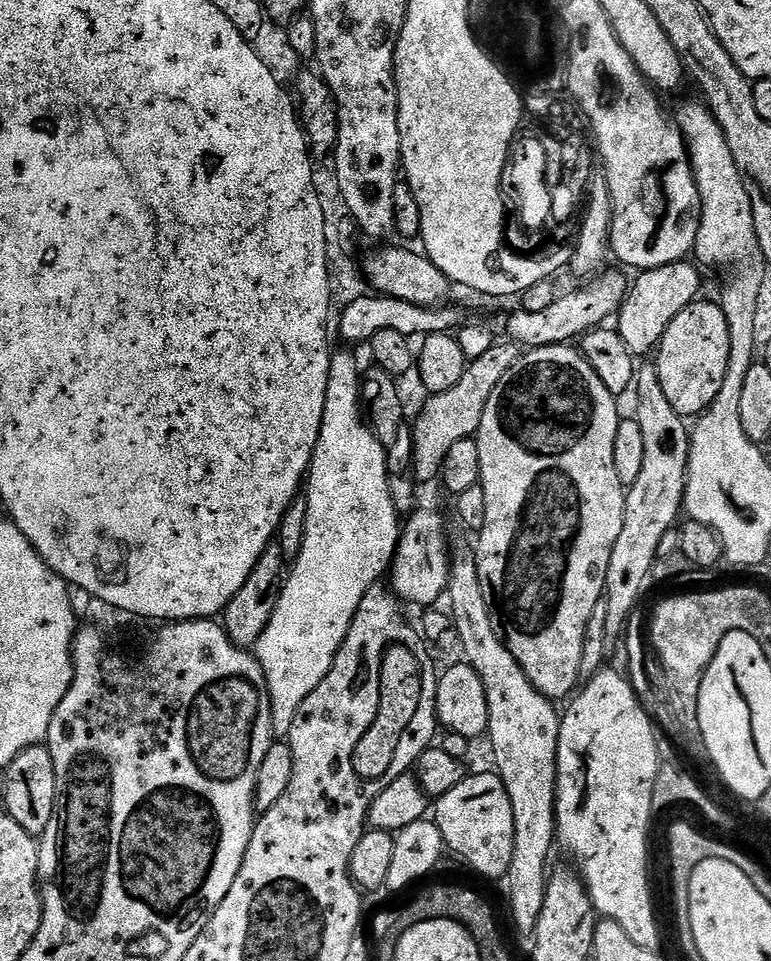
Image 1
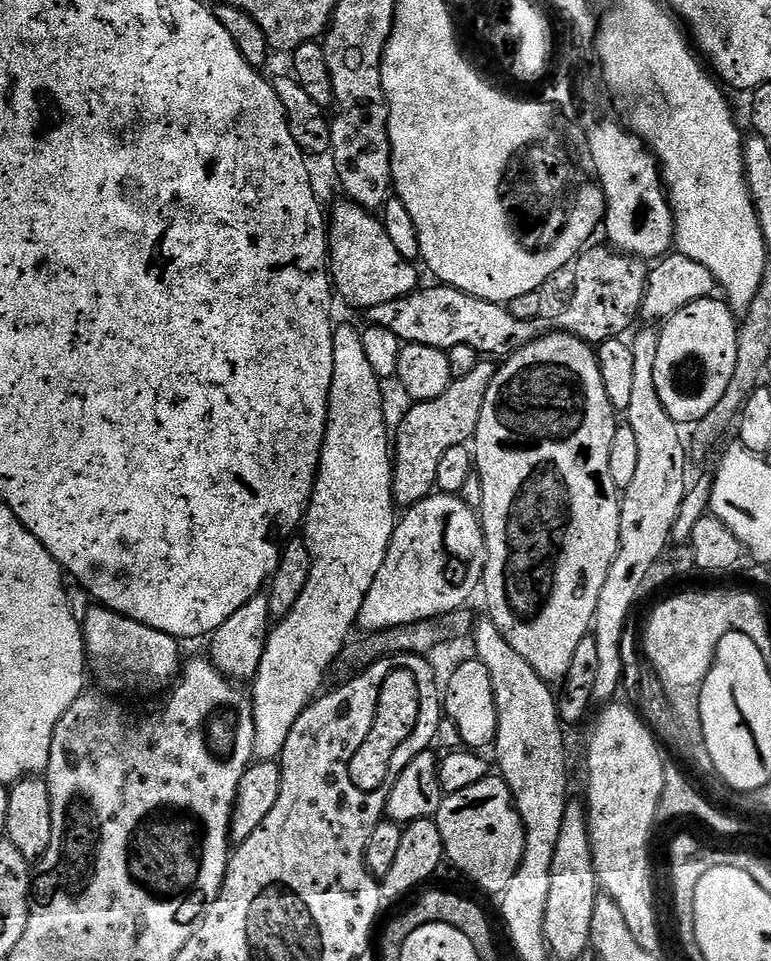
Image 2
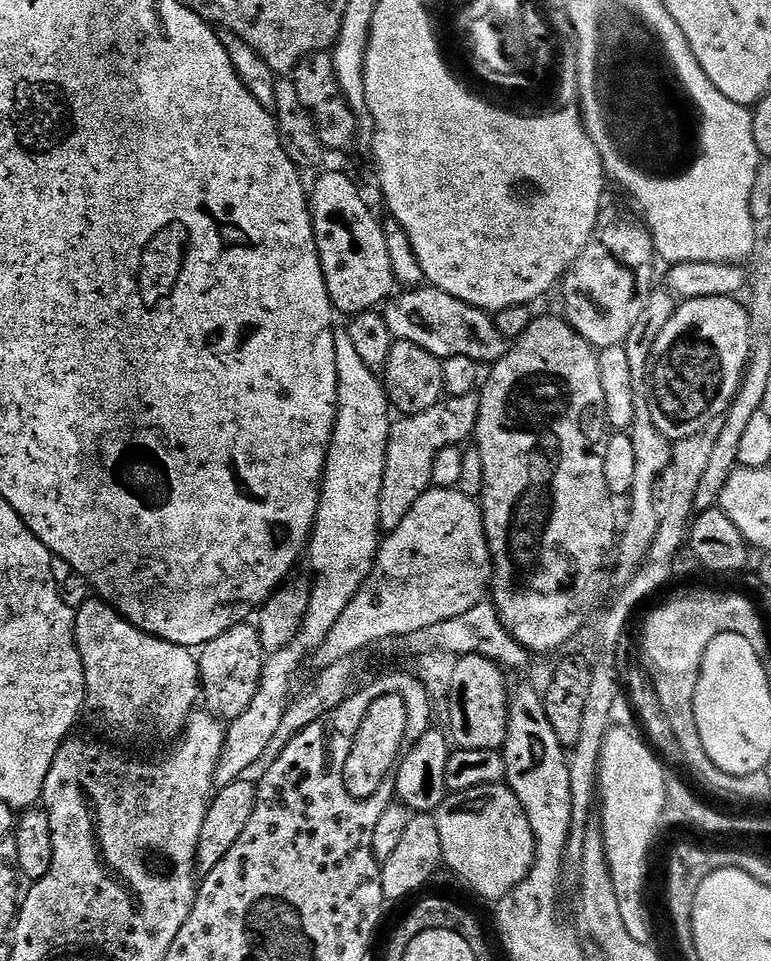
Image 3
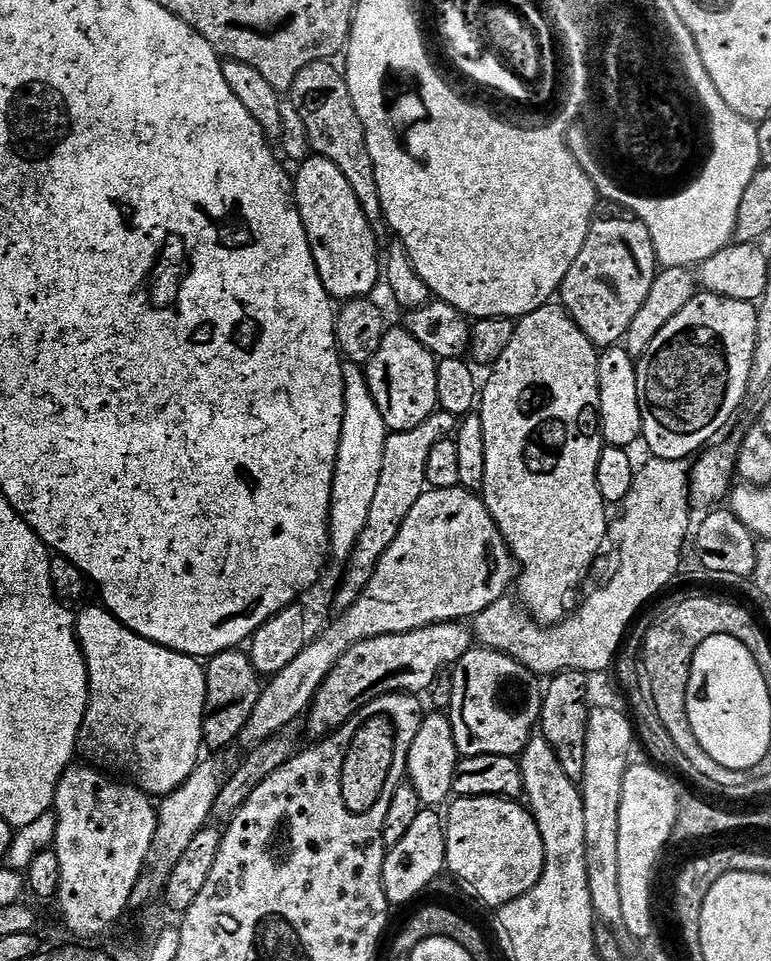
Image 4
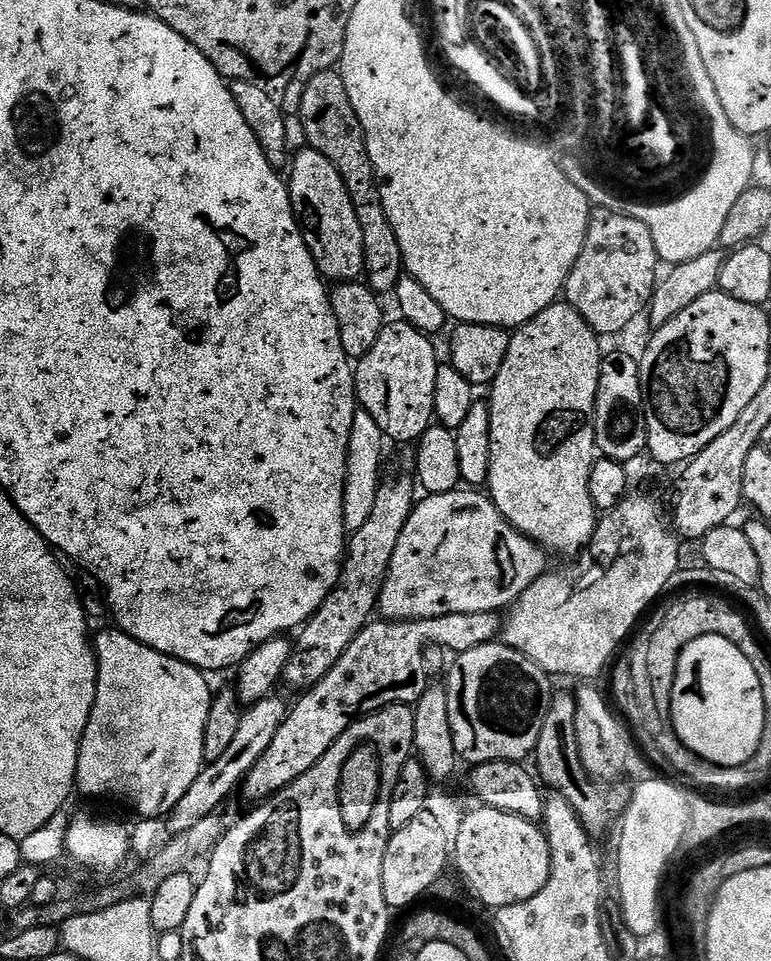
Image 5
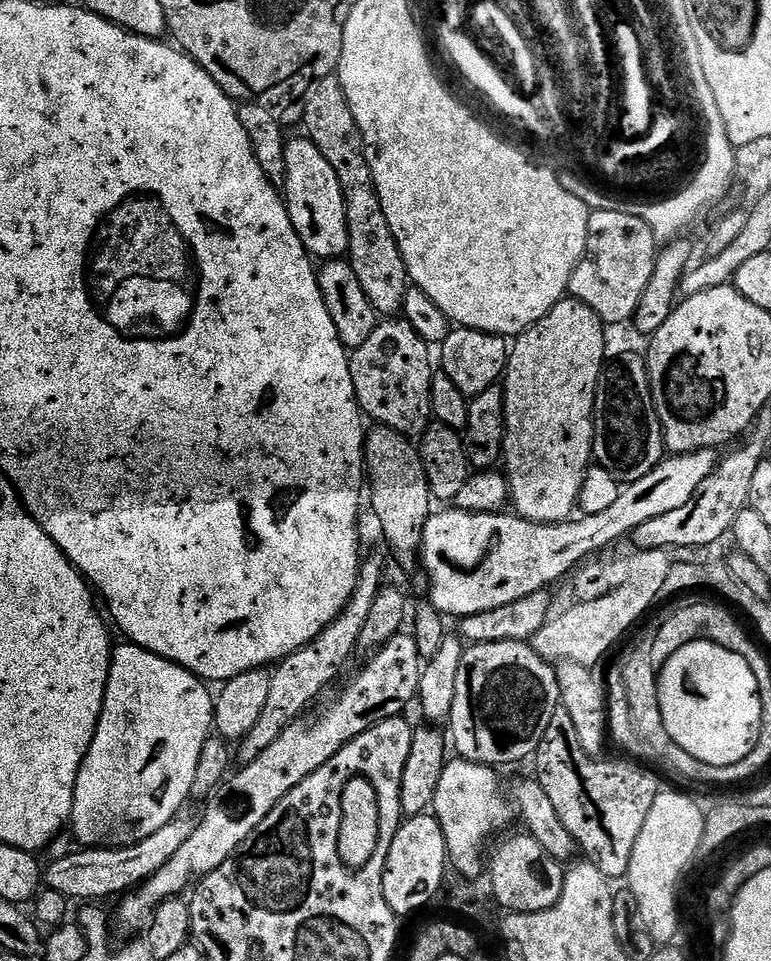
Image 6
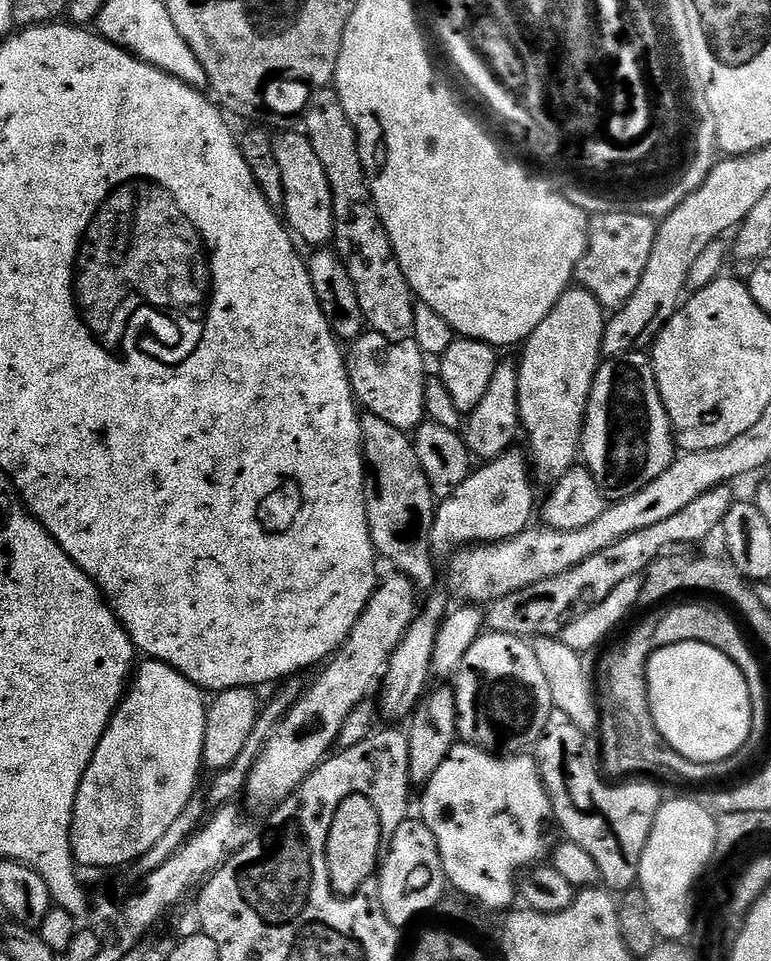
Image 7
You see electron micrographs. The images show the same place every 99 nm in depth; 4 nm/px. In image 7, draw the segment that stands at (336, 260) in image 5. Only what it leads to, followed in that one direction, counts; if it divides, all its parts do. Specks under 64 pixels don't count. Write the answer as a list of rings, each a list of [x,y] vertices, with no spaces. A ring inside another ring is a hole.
[[[303,131],[284,132],[275,137],[274,158],[278,158],[278,167],[282,169],[282,190],[284,191],[283,219],[293,237],[305,240],[312,246],[324,246],[336,234],[334,222],[334,202],[326,170],[322,170],[322,158],[318,158],[314,146],[310,146]]]

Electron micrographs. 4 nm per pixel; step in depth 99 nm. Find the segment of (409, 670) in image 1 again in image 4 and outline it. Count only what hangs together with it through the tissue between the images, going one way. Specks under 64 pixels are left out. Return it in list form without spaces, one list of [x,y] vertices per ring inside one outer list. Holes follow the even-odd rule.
[[[378,712],[378,714],[370,714],[358,734],[354,736],[352,740],[352,746],[348,750],[348,756],[346,756],[346,766],[344,766],[344,778],[342,778],[342,790],[344,790],[344,808],[350,812],[350,814],[368,814],[372,812],[373,808],[376,808],[376,804],[380,803],[381,796],[384,796],[385,788],[388,788],[388,779],[392,774],[392,768],[394,765],[394,758],[396,758],[396,744],[398,744],[398,728],[396,728],[395,717],[390,712]]]

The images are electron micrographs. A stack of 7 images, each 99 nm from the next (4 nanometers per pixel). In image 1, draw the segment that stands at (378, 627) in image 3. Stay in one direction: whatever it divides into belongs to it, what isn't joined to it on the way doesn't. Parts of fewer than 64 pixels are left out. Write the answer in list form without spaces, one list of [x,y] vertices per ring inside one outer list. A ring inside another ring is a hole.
[[[413,511],[403,521],[396,556],[390,565],[390,587],[401,601],[432,606],[448,591],[448,579],[452,576],[450,544],[448,548],[448,532],[444,529],[443,518],[436,512],[420,511]]]

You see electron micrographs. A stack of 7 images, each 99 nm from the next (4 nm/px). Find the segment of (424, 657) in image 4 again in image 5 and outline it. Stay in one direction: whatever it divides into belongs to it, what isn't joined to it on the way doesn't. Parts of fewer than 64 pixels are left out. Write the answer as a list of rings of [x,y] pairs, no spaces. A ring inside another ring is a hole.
[[[500,612],[478,614],[442,614],[429,620],[401,620],[393,622],[383,618],[370,622],[350,642],[350,650],[334,662],[334,670],[322,678],[313,688],[307,689],[297,704],[293,703],[288,716],[278,726],[274,742],[266,754],[250,770],[244,780],[242,793],[251,802],[263,802],[276,795],[306,774],[346,734],[346,730],[362,716],[395,704],[415,705],[418,698],[430,687],[430,681],[422,667],[422,652],[428,645],[437,644],[449,653],[459,654],[478,646],[493,643],[501,635]]]

